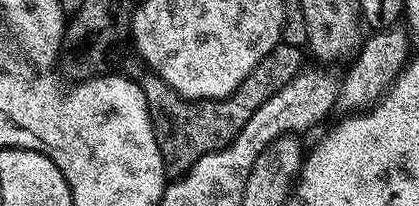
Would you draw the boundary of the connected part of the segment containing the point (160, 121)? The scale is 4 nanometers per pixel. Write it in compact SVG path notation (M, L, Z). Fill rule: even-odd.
M283 43L275 45L270 51L270 55L266 55L258 63L258 67L254 67L254 71L250 71L250 75L246 75L246 79L242 79L242 83L232 92L229 97L219 97L216 101L190 101L187 97L178 95L178 91L174 91L167 85L161 77L148 75L145 81L142 81L144 90L144 107L150 111L150 119L154 127L154 137L158 139L158 147L162 151L163 168L168 169L172 175L183 175L188 172L190 167L194 167L194 163L198 163L198 159L202 159L202 155L210 155L210 151L218 151L222 147L226 147L238 135L238 131L242 131L242 127L246 127L246 119L250 119L250 115L254 115L254 111L258 111L258 107L262 107L262 103L266 103L266 99L270 99L270 95L274 95L278 91L282 91L282 87L286 87L286 83L290 83L290 79L294 79L305 68L306 53L301 46L285 45Z

